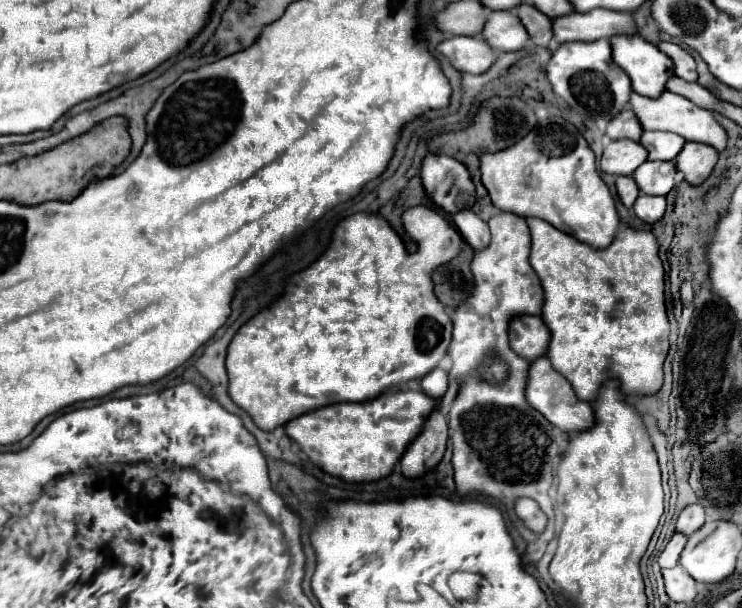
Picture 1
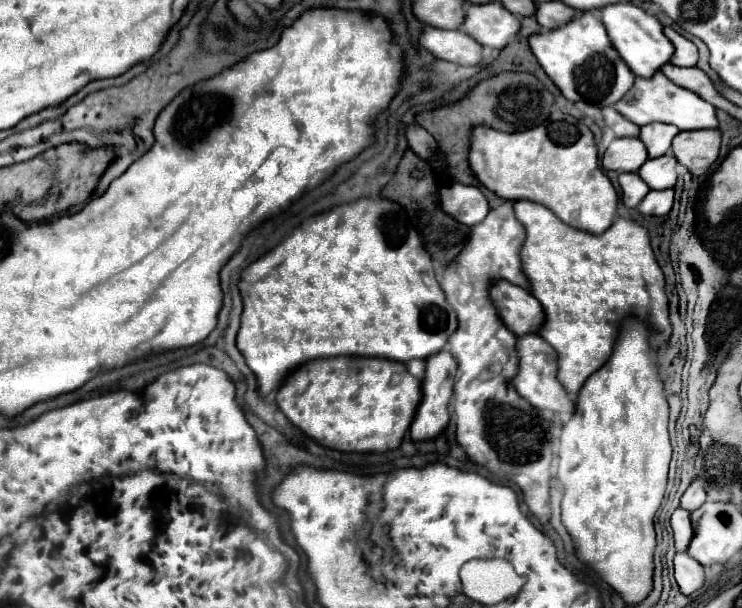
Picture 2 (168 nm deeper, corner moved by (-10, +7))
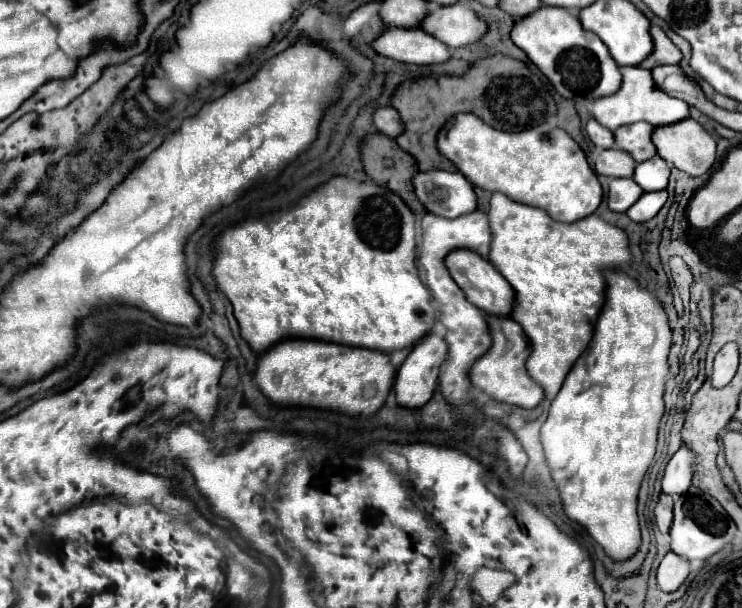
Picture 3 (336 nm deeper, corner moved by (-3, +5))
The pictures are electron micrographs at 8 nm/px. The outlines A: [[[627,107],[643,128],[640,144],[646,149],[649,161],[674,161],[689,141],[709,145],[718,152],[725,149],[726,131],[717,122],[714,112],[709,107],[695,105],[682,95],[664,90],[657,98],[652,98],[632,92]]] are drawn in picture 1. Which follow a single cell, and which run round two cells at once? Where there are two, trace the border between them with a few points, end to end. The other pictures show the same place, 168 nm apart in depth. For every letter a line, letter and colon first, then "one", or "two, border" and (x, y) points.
A: two, border (643, 132), (645, 130), (657, 129), (671, 130), (680, 134), (686, 141)

